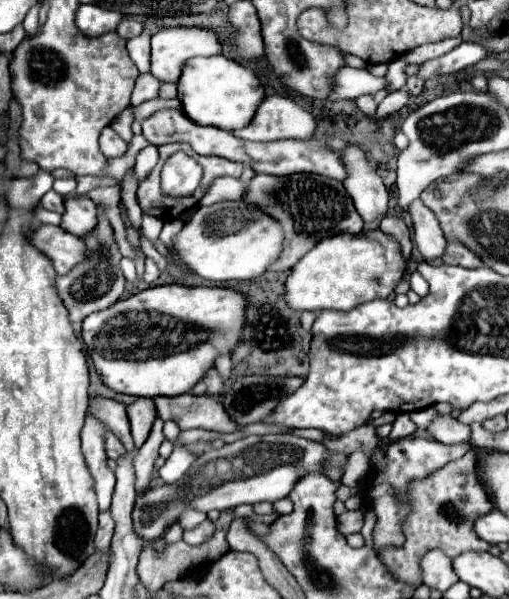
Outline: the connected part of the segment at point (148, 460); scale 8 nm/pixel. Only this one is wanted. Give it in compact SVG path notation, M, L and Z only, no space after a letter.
M157 418L151 434L147 438L147 442L137 450L137 454L133 456L133 470L135 470L135 492L137 496L143 494L143 490L147 490L151 486L153 480L153 470L155 470L155 460L159 458L159 446L165 440L163 432L163 420Z

